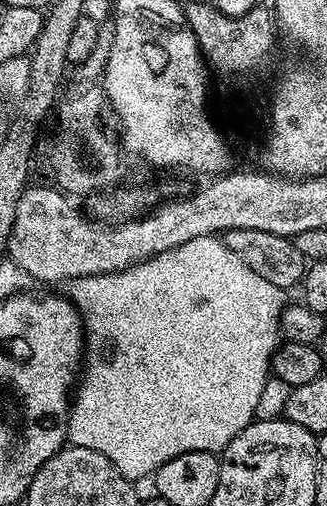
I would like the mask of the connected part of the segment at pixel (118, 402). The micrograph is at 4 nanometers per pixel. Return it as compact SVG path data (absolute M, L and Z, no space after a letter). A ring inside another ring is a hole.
M205 235L192 241L184 241L184 245L176 245L176 249L168 249L159 255L153 255L142 263L132 265L123 271L113 271L103 275L89 275L69 280L68 298L79 315L82 316L84 328L84 366L72 395L68 416L68 439L71 444L94 449L104 454L109 461L128 480L139 481L153 476L172 457L180 457L180 453L189 451L212 451L221 453L226 446L248 424L255 422L257 401L264 390L267 379L272 372L270 361L280 346L282 339L282 311L288 306L287 292L271 282L264 280L240 256L229 248L221 238Z

